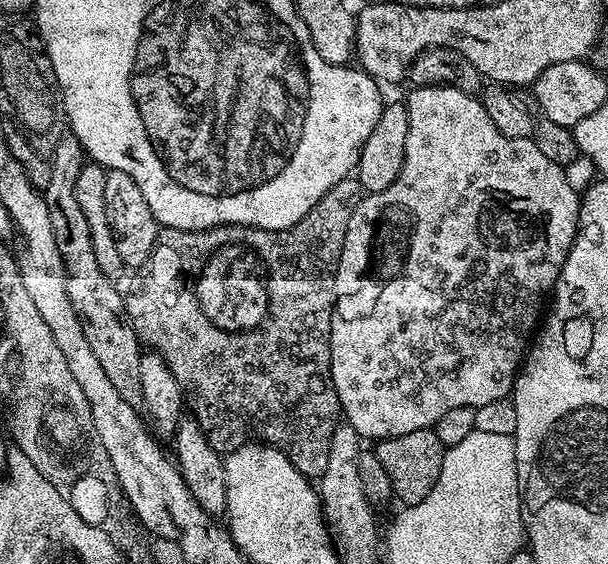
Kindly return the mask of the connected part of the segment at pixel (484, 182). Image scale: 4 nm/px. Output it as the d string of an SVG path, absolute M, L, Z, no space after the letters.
M452 84L414 87L412 91L403 100L407 110L403 170L399 170L399 178L395 178L387 190L368 193L355 214L351 214L337 263L337 275L333 277L335 299L329 331L331 378L344 419L358 436L370 442L411 434L411 430L432 428L439 418L443 418L443 414L447 414L447 410L455 410L459 406L477 409L487 406L487 402L504 400L512 393L518 371L527 356L527 345L542 319L547 297L557 285L563 262L573 248L581 213L581 196L565 177L566 169L551 162L551 158L539 150L536 139L507 138L499 134L499 130L495 130L495 122L487 118L487 110L483 110L480 99L474 93L459 90Z

